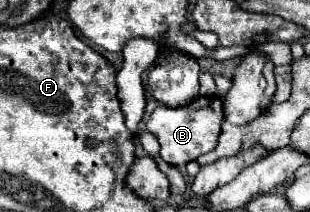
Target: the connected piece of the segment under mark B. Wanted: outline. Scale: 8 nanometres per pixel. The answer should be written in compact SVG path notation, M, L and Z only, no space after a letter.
M198 97L196 101L188 103L188 107L164 107L158 105L148 121L148 131L160 143L160 155L166 163L178 167L194 161L198 155L208 153L216 147L220 127L224 121L222 113L222 99L220 97Z

